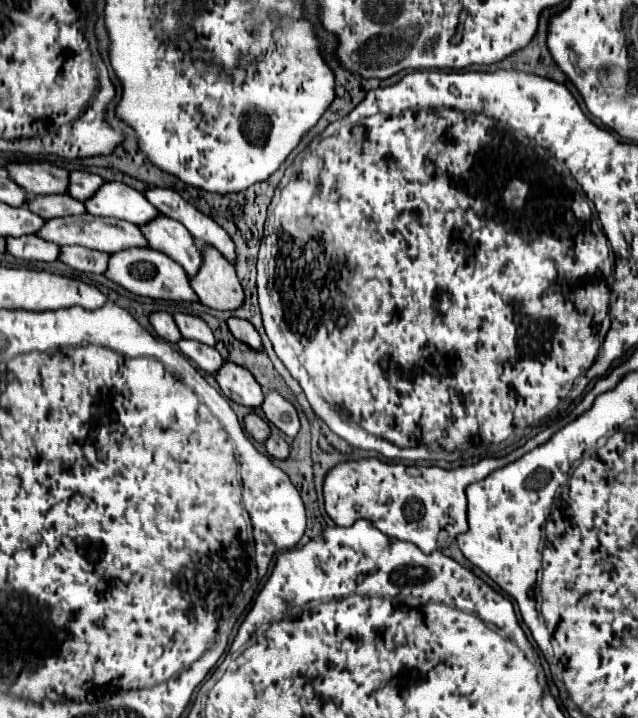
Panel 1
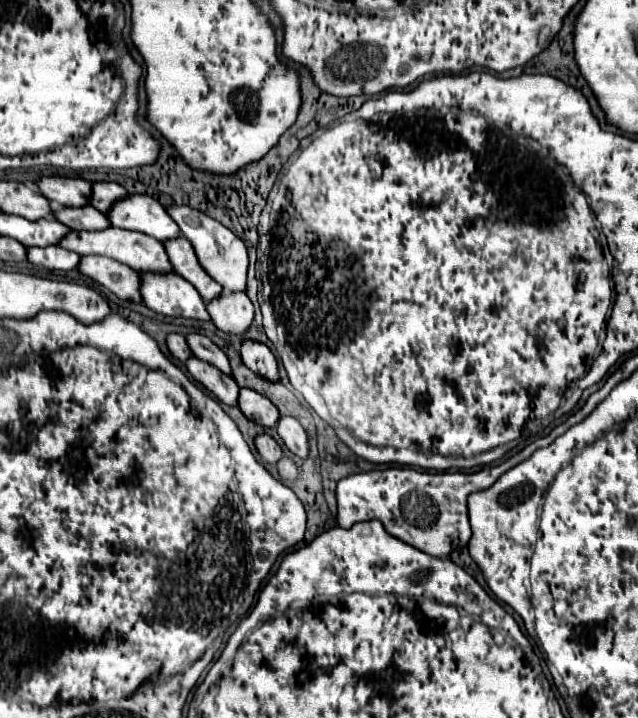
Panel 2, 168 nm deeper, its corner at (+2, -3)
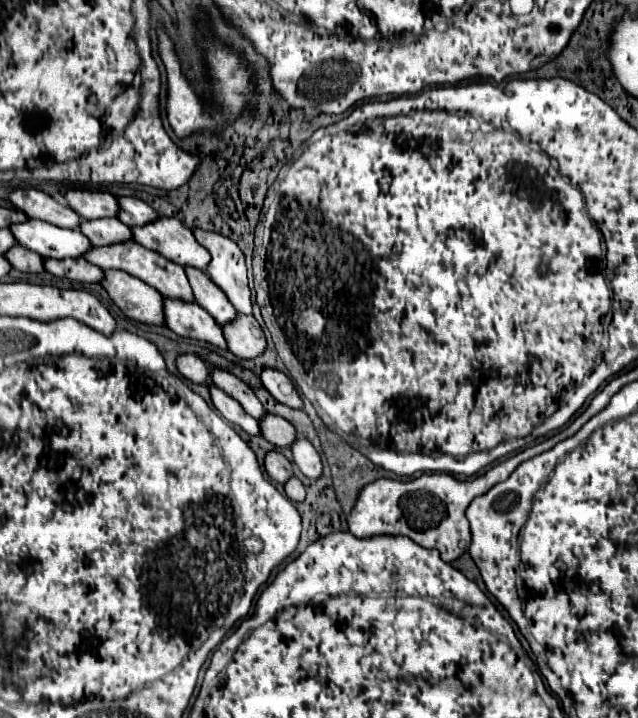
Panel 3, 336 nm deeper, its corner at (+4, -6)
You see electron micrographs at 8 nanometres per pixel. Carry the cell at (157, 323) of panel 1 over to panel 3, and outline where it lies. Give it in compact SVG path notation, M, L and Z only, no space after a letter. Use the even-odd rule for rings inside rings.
M192 353L180 355L178 361L176 361L176 365L178 365L178 371L180 371L188 381L192 381L192 383L206 385L206 383L210 381L210 373L208 373L210 369L208 369L208 365L206 365L200 357L196 357L196 355L192 355Z

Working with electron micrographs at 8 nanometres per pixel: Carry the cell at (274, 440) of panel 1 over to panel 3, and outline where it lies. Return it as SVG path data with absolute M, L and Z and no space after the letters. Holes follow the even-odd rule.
M292 477L292 479L284 485L284 489L286 489L286 495L288 495L292 501L304 501L304 497L306 497L306 489L304 489L304 485L300 483L298 477Z

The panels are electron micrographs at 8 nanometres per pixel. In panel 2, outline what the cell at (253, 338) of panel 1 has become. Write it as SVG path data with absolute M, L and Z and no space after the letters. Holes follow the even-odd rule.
M244 338L242 340L242 362L254 370L256 374L268 378L268 380L278 380L278 366L276 366L276 358L270 352L270 348L258 340L250 340Z

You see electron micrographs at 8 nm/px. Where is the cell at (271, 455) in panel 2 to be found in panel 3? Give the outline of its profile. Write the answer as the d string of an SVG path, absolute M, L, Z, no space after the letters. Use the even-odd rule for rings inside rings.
M270 451L266 455L266 461L264 461L264 467L266 467L266 473L272 481L284 485L292 475L294 475L294 469L292 469L292 463L278 451Z

